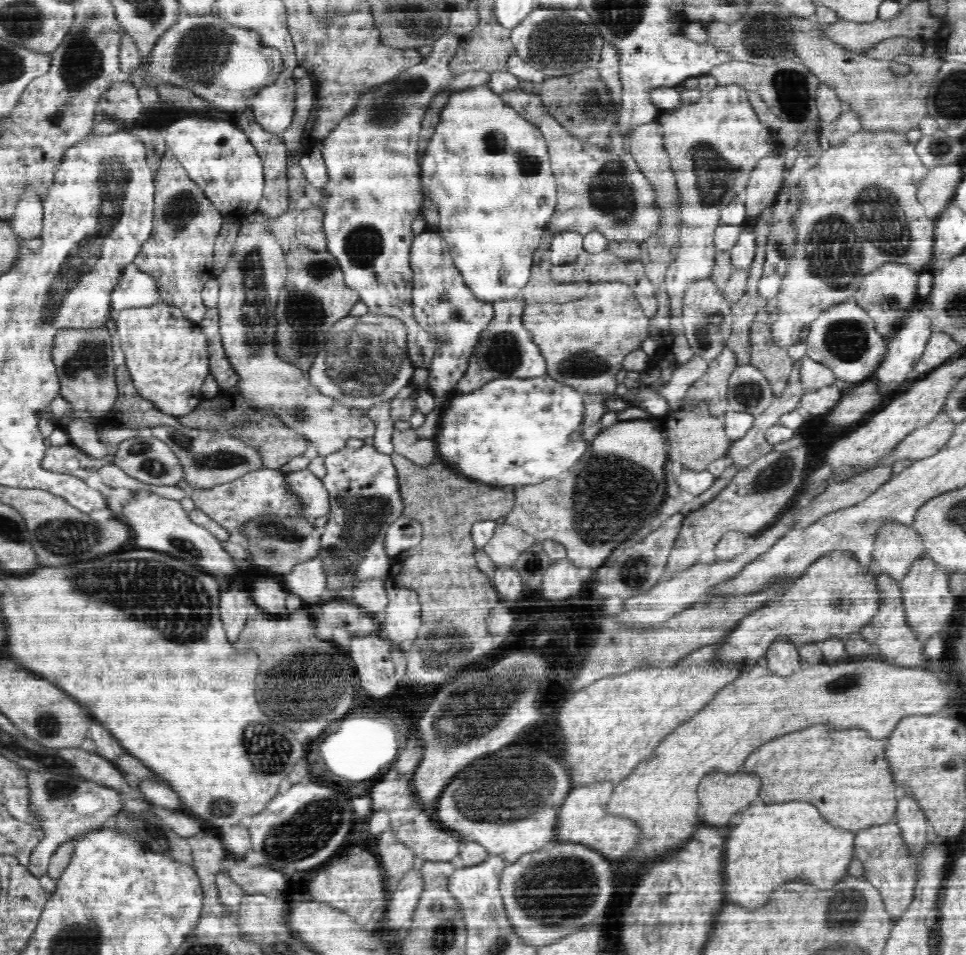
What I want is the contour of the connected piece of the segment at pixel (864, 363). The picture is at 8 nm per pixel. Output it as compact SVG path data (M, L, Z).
M854 300L838 302L818 312L812 320L806 338L807 356L824 364L833 371L835 377L845 382L860 382L880 367L887 354L886 336L882 336L874 320L865 308Z

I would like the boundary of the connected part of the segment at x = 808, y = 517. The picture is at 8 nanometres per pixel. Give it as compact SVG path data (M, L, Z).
M882 467L829 484L826 490L816 497L816 500L804 507L796 525L808 526L810 522L814 522L815 519L830 511L854 506L869 498L879 486L889 480L890 467Z

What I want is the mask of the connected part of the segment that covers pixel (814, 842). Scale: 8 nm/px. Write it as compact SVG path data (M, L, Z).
M804 800L750 804L740 824L732 828L726 844L726 892L730 902L742 906L762 906L772 892L790 878L806 878L824 888L838 884L855 858L856 833L836 828L824 820L822 812Z

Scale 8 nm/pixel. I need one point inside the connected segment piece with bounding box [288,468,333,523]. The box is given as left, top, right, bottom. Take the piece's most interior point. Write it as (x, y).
(310, 486)

